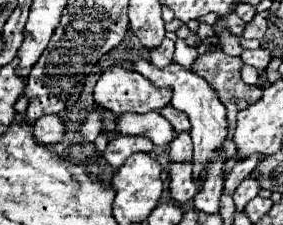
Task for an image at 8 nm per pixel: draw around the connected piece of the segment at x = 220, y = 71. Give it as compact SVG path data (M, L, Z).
M217 48L217 50L207 50L205 54L201 54L195 62L193 62L193 66L191 66L191 70L193 72L199 72L199 76L205 76L205 80L207 82L213 82L213 88L223 88L223 104L225 104L225 108L227 108L227 120L229 120L229 124L231 124L231 132L227 134L227 140L223 142L223 148L219 148L219 156L223 156L223 158L231 158L231 156L235 156L235 142L233 142L233 130L235 130L235 116L241 112L241 110L245 110L251 102L257 102L259 98L261 98L261 94L263 94L263 88L261 86L249 86L249 84L245 84L243 80L241 80L241 68L243 68L243 60L237 56L227 56L221 48Z

